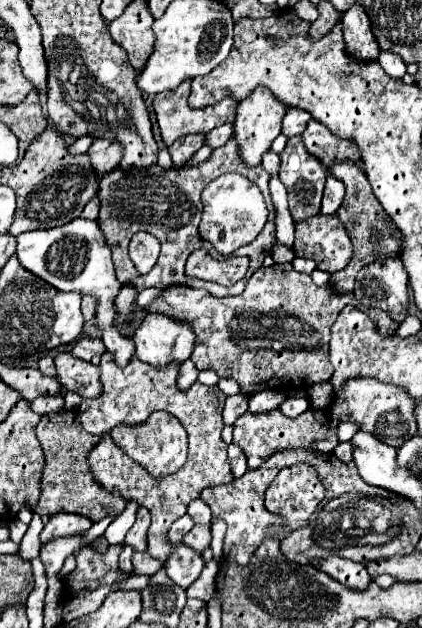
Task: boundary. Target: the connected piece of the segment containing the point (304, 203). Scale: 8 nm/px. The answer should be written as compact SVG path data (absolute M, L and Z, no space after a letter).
M291 137L287 147L281 153L281 169L279 169L279 177L285 183L287 191L289 191L289 209L291 209L291 217L295 223L313 217L319 213L321 207L321 195L323 195L323 187L325 187L325 179L327 179L327 171L323 169L323 165L305 149L301 137Z

